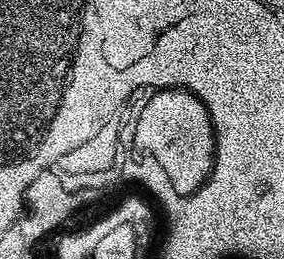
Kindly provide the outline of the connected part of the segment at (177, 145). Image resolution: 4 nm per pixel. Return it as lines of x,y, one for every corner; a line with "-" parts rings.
169,88
156,90
142,107
135,127
133,141
136,147
151,155
161,169
162,178
175,185
179,191
191,191
195,185
208,180
215,163
215,129
208,109
198,96
186,89

